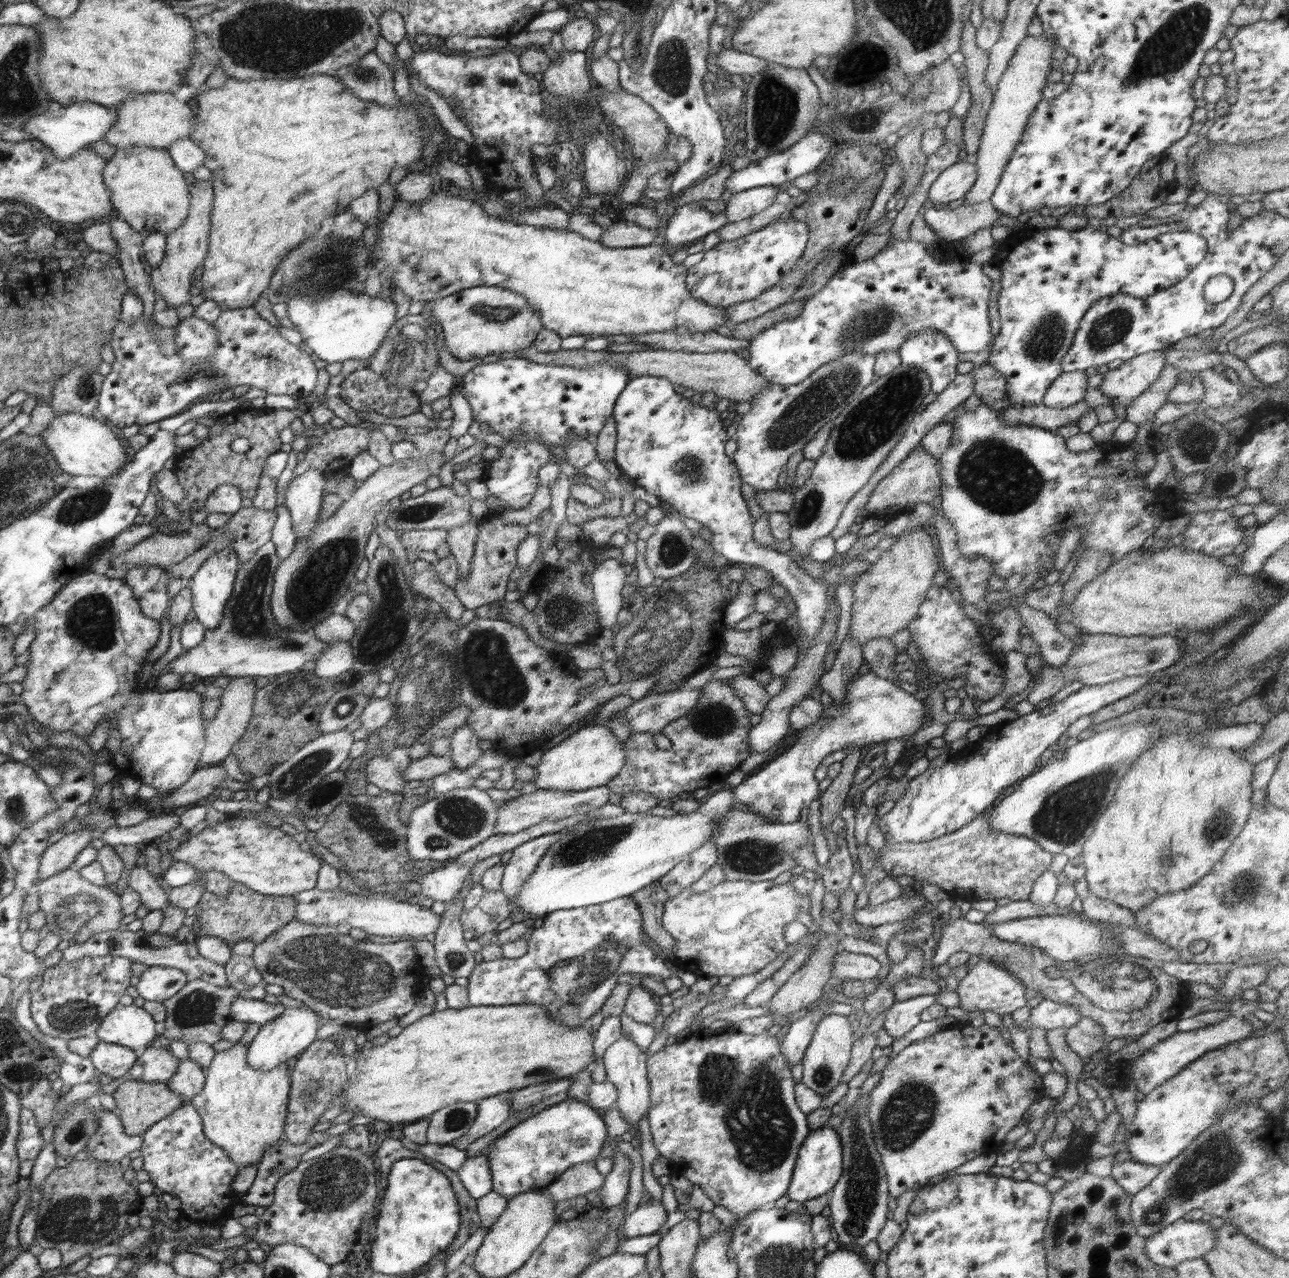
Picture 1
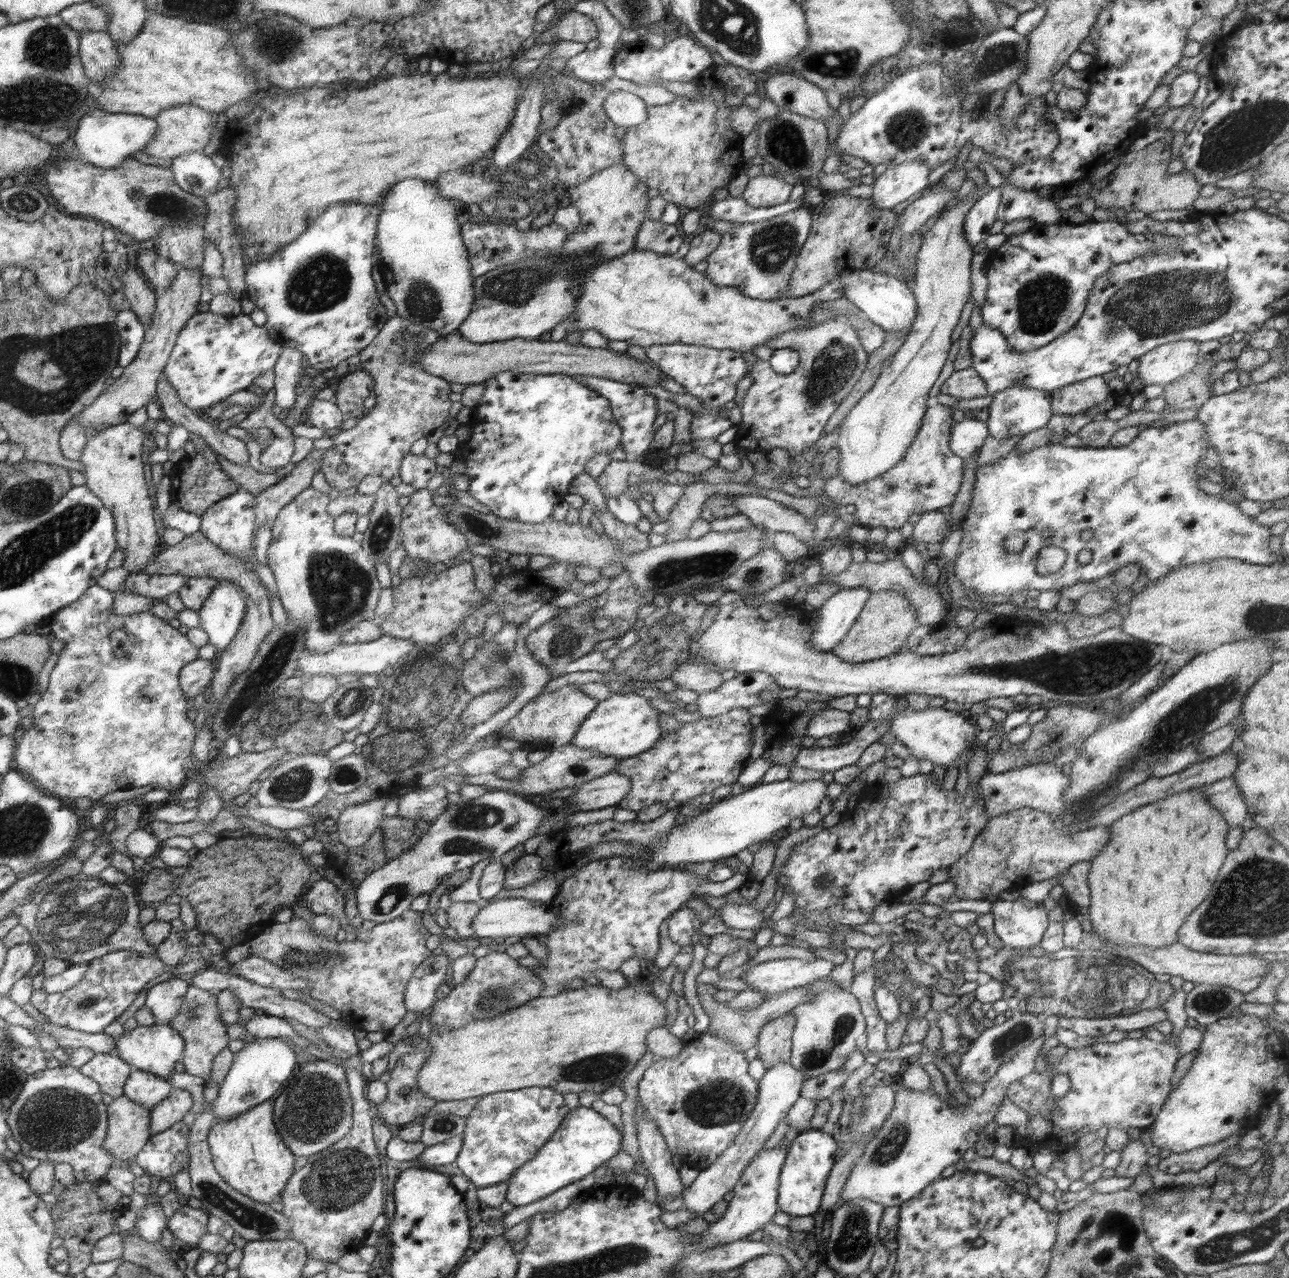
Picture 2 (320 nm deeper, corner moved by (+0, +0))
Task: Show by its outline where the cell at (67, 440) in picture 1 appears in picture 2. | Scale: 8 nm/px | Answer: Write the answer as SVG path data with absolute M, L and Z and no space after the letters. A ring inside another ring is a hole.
M128 423L110 426L98 435L87 440L86 448L80 457L82 474L86 487L102 500L106 508L113 512L117 524L118 549L124 551L122 567L126 572L140 572L152 560L158 546L158 532L154 520L154 506L144 478L142 462L142 444L144 432Z

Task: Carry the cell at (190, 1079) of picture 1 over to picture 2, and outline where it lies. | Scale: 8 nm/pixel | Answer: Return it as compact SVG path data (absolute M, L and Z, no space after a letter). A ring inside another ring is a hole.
M173 1088L169 1098L150 1110L152 1134L164 1132L181 1120L188 1120L191 1106L192 1096L186 1090Z

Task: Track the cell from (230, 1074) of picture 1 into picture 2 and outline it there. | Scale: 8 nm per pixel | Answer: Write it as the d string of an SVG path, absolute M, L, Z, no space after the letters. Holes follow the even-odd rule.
M270 1098L270 1100L247 1110L247 1112L236 1118L215 1122L211 1126L211 1131L207 1138L218 1174L240 1194L249 1196L252 1200L266 1205L269 1205L273 1200L280 1200L283 1190L287 1188L291 1177L295 1173L294 1160L296 1160L293 1151L286 1146L281 1135L278 1134L272 1100L273 1098Z

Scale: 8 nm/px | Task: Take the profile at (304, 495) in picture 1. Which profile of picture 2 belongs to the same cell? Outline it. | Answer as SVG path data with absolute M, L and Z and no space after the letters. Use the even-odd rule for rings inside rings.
M310 487L298 494L271 524L272 542L268 546L267 565L277 580L277 592L287 616L305 632L304 648L310 652L330 652L342 643L343 634L362 621L375 621L379 602L380 582L365 548L352 537L342 538L334 530L335 516L328 514L330 495L322 495Z

